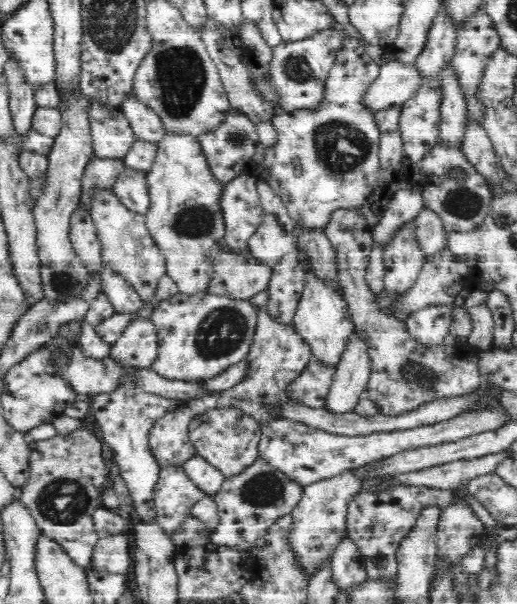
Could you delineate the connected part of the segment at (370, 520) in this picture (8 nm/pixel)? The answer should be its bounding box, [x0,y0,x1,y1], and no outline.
[346,474,496,580]

